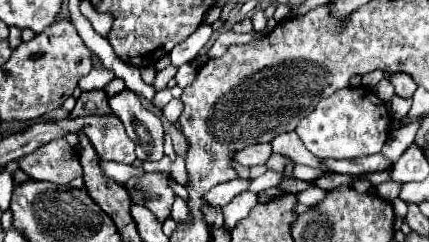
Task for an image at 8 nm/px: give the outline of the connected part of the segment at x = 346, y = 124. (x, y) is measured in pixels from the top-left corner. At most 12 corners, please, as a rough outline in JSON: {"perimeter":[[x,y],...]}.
{"perimeter":[[371,89],[323,99],[295,131],[321,159],[381,151],[387,105]]}

